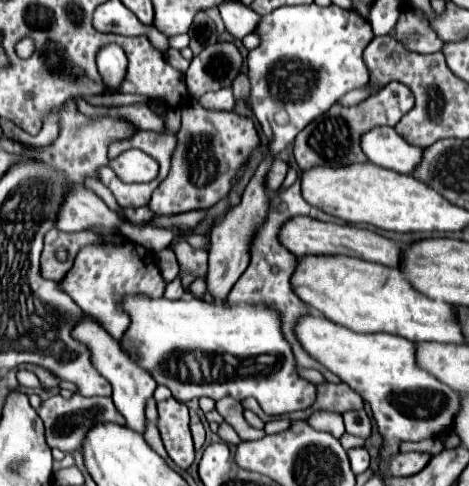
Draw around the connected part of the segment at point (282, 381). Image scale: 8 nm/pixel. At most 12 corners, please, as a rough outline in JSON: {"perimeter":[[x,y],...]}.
{"perimeter":[[124,299],[122,337],[174,399],[306,409],[280,313]]}

